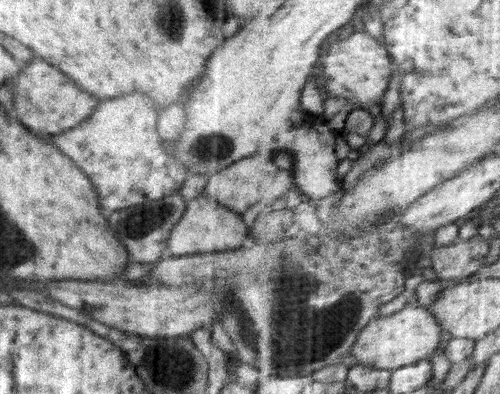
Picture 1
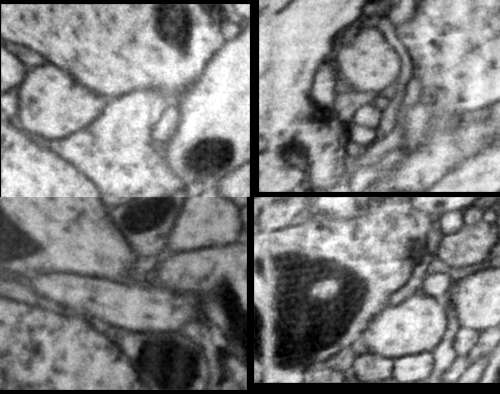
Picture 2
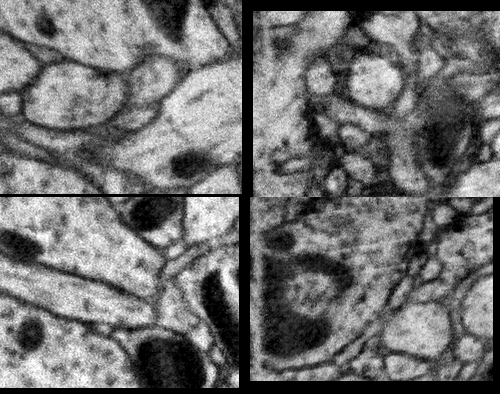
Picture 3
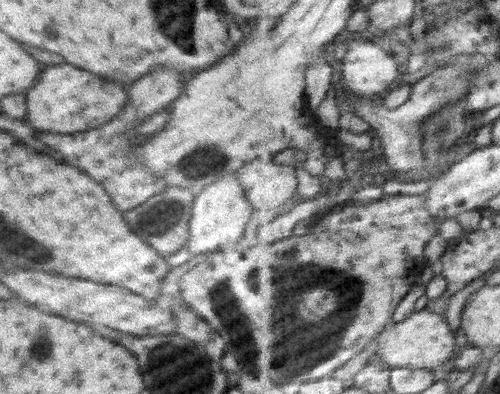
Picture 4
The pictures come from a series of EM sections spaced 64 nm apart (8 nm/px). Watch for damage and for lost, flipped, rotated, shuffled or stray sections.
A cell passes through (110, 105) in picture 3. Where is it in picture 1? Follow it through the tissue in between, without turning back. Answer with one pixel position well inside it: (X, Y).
(46, 101)

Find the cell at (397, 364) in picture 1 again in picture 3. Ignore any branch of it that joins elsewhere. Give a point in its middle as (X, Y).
(425, 329)

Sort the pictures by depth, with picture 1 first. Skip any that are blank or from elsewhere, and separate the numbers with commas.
1, 2, 4, 3

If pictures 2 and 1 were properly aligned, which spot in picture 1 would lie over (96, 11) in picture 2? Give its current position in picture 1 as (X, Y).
(96, 8)

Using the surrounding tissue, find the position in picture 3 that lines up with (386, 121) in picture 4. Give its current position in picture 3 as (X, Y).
(389, 132)

